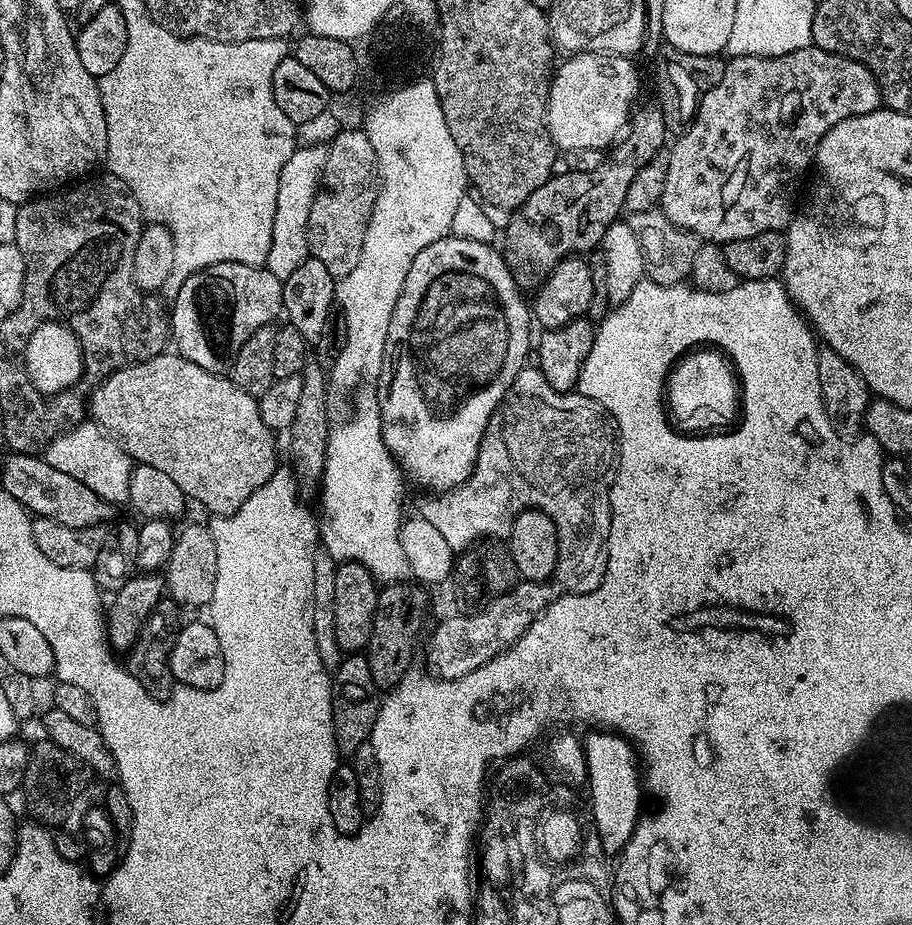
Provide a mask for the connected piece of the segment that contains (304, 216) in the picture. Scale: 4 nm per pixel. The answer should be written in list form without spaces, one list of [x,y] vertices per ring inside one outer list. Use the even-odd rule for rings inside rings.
[[[301,145],[282,166],[275,202],[274,230],[271,234],[270,253],[265,267],[280,281],[291,276],[306,259],[309,259],[308,224],[310,208],[316,197],[320,176],[325,166],[327,147],[325,145]]]

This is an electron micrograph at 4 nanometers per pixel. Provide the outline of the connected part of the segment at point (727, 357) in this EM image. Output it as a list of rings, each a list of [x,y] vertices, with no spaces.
[[[723,344],[721,348],[697,346],[676,352],[672,368],[664,368],[662,382],[664,383],[662,386],[664,396],[660,401],[662,402],[664,417],[672,425],[674,431],[679,432],[681,436],[685,436],[687,440],[724,440],[724,436],[736,436],[736,432],[740,432],[740,428],[744,428],[744,424],[748,424],[748,383],[744,381],[744,368],[740,368],[740,360],[736,360],[736,352],[732,352],[732,348],[728,348],[728,344]]]

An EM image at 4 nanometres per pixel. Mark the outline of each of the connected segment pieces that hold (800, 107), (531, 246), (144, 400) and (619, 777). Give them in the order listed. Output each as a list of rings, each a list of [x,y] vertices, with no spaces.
[[[813,46],[781,56],[733,56],[724,65],[722,82],[718,82],[718,86],[714,86],[703,96],[700,105],[696,108],[696,116],[692,119],[692,123],[675,137],[676,145],[673,146],[672,152],[667,153],[666,190],[662,190],[658,207],[666,214],[666,218],[670,218],[670,222],[674,222],[674,226],[693,232],[701,241],[719,246],[738,238],[754,238],[763,232],[784,232],[792,223],[794,209],[797,207],[796,179],[799,178],[800,172],[806,171],[807,168],[809,171],[813,167],[816,147],[822,142],[822,138],[834,126],[838,126],[838,122],[851,116],[870,114],[875,108],[881,107],[881,104],[880,87],[871,70],[859,60],[851,60],[838,55],[837,52],[827,52]]]
[[[659,103],[642,104],[633,111],[626,131],[615,141],[614,147],[607,153],[609,156],[601,164],[585,172],[557,171],[509,215],[507,229],[503,233],[502,255],[514,282],[522,290],[539,288],[554,266],[566,257],[599,249],[606,230],[621,219],[630,181],[638,170],[642,170],[642,166],[646,166],[646,162],[661,155],[663,148],[660,147],[666,137]]]
[[[161,354],[141,364],[132,364],[129,368],[118,370],[113,376],[107,376],[97,383],[93,387],[90,397],[91,419],[99,424],[132,457],[136,464],[145,464],[154,466],[154,470],[163,470],[172,481],[178,482],[178,486],[184,491],[187,498],[198,499],[212,516],[229,516],[238,511],[242,502],[246,502],[246,498],[250,498],[250,494],[254,494],[254,490],[258,490],[258,486],[262,486],[276,473],[278,467],[278,461],[276,461],[277,437],[272,429],[266,426],[266,422],[262,422],[257,397],[246,394],[246,390],[239,388],[227,375],[202,370],[202,366],[194,366],[194,362],[190,362],[182,355],[168,355]]]
[[[592,730],[585,735],[582,742],[587,769],[592,779],[600,831],[604,836],[605,847],[615,855],[623,851],[625,844],[635,832],[636,823],[642,814],[640,802],[642,794],[644,795],[638,756],[634,748],[628,751],[628,768],[632,768],[632,772],[624,772],[624,760],[616,764],[616,752],[612,752],[612,748],[604,748],[604,752],[592,752],[592,740],[617,740],[619,735],[608,730]]]

